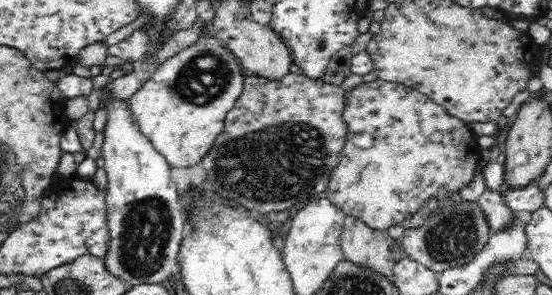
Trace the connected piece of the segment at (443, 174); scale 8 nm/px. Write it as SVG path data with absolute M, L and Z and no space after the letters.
M376 79L363 82L351 90L345 90L347 107L344 117L349 127L346 146L343 147L338 166L332 170L323 195L341 208L345 216L351 213L362 218L371 229L387 231L398 226L429 200L447 199L447 194L465 188L475 174L481 160L478 137L461 119L447 114L443 106L435 104L429 96L401 83L389 83Z

